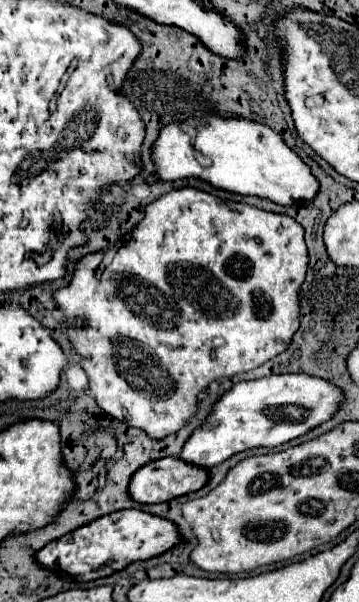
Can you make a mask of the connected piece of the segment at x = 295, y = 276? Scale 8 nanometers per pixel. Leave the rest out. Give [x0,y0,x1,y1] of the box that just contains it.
[54,188,308,438]

